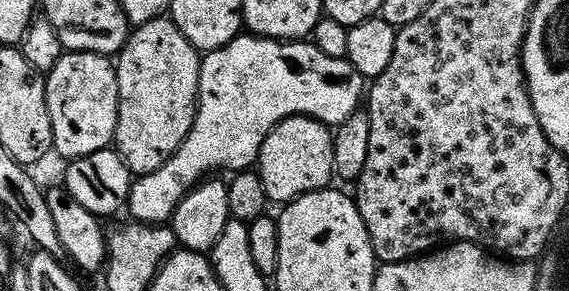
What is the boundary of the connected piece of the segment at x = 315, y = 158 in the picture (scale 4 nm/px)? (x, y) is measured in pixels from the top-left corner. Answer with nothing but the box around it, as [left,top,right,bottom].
[255,114,333,204]

